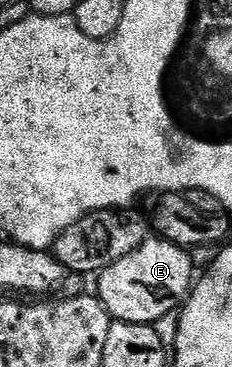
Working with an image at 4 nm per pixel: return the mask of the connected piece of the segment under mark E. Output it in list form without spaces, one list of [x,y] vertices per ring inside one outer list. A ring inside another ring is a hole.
[[[148,237],[146,240],[133,251],[130,255],[126,255],[120,260],[119,263],[114,264],[112,267],[107,267],[104,274],[101,276],[102,283],[108,290],[114,291],[114,295],[118,299],[130,299],[134,295],[134,299],[138,303],[112,303],[112,301],[106,303],[106,312],[109,313],[111,320],[119,323],[148,323],[151,325],[157,325],[160,321],[160,317],[165,315],[175,314],[183,306],[184,300],[189,296],[192,290],[192,284],[196,279],[196,271],[194,275],[194,263],[190,260],[191,252],[185,247],[177,247],[174,243],[168,242],[168,240],[161,237]]]

